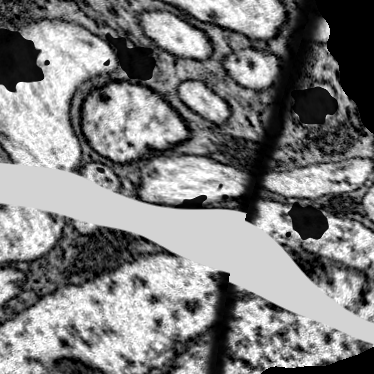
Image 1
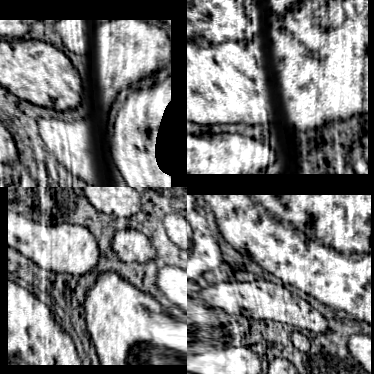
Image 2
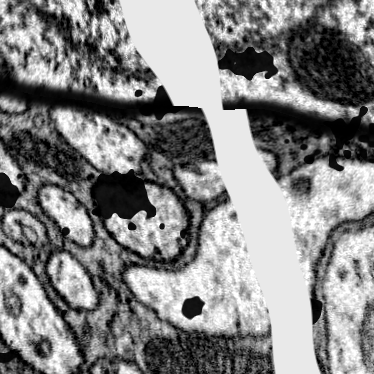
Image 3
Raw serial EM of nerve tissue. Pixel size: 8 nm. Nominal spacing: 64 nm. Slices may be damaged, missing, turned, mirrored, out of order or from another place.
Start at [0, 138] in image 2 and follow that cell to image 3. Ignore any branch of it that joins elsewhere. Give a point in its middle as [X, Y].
[69, 278]

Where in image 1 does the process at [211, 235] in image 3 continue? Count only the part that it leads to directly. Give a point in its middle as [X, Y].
[26, 93]

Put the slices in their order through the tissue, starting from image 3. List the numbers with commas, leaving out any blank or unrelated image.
3, 1, 2

